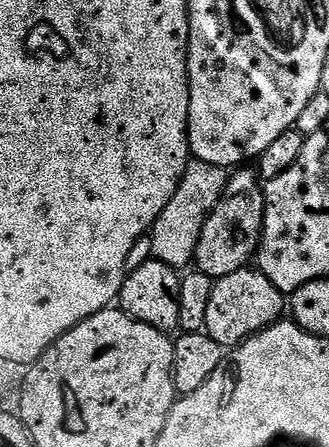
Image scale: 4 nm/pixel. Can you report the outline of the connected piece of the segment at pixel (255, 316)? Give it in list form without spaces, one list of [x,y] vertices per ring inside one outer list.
[[[249,265],[238,269],[238,273],[230,273],[213,282],[204,331],[211,339],[218,341],[218,345],[235,349],[250,336],[264,331],[272,323],[280,322],[285,311],[284,292],[274,289],[274,285],[270,285],[270,277],[266,277],[255,266]]]

